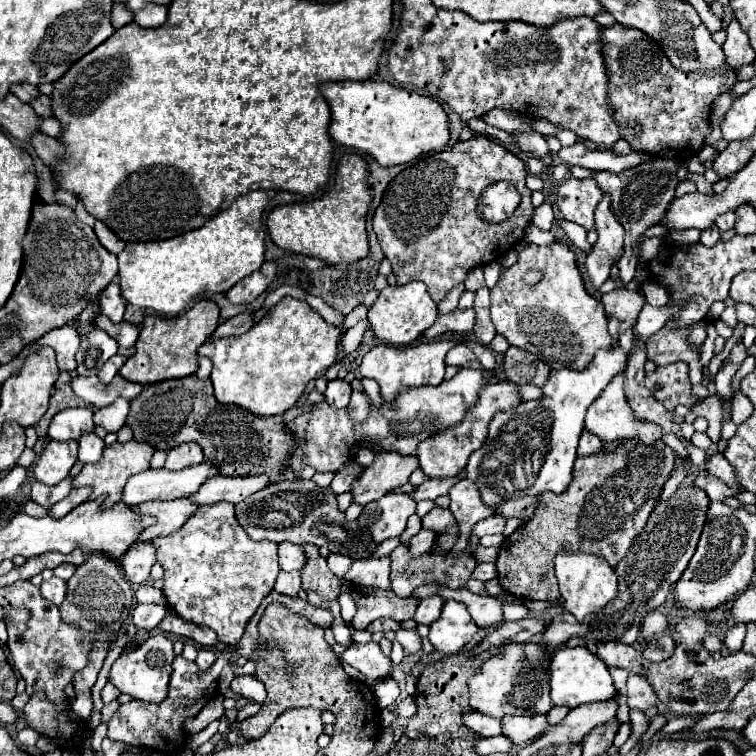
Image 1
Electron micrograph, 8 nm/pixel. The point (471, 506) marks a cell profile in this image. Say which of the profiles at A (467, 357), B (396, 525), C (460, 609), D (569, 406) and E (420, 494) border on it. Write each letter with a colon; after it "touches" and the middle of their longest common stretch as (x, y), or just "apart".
A: apart
B: apart
C: apart
D: touches (479, 492)
E: touches (454, 484)

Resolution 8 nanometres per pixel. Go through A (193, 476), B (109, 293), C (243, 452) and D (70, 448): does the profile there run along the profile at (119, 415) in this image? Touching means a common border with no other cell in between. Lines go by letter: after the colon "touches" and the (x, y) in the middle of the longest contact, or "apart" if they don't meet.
A: apart
B: apart
C: touches (127, 413)
D: apart

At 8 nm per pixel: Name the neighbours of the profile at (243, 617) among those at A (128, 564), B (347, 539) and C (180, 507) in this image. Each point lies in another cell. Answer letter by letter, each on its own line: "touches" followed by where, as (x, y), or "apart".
A: touches (155, 550)
B: touches (244, 529)
C: touches (178, 528)

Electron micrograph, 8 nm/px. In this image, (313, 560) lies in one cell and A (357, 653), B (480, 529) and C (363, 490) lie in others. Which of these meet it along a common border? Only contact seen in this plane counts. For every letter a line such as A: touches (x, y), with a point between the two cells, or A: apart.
A: apart
B: apart
C: apart

